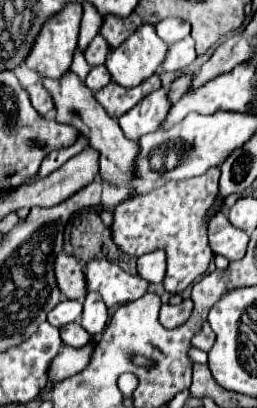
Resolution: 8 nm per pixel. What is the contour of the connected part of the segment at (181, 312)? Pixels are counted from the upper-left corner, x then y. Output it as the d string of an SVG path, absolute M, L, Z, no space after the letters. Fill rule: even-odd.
M187 298L183 300L181 304L177 306L171 306L171 304L163 304L161 306L161 314L159 314L159 320L165 328L177 328L181 324L187 322L187 318L191 316L193 312L193 300Z

